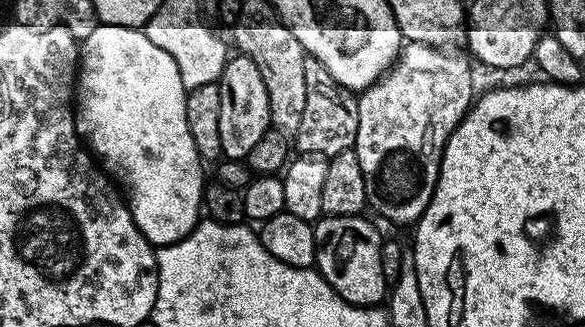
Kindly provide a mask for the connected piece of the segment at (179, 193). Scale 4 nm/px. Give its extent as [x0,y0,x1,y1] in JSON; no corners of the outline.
[73,23,203,247]

